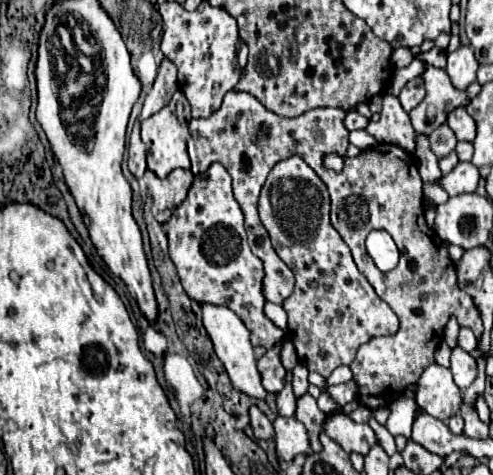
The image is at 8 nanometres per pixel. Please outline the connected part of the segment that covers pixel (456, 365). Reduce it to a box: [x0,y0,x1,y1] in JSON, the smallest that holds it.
[450,347,476,393]

